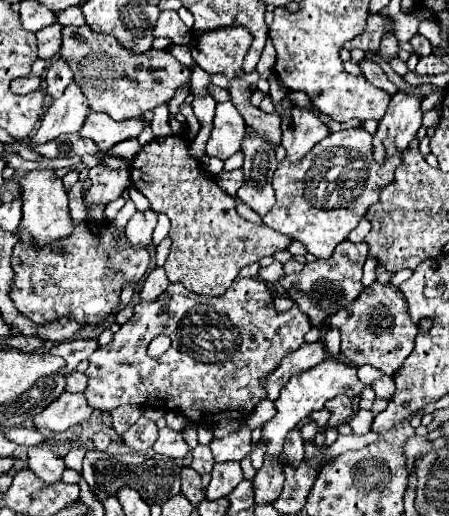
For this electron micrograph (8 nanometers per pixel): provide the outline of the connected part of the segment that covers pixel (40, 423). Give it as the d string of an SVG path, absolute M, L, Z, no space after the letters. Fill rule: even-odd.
M61 393L51 405L47 405L39 415L33 419L35 429L51 429L51 431L65 431L77 423L85 423L91 415L91 407L85 401L83 393Z

